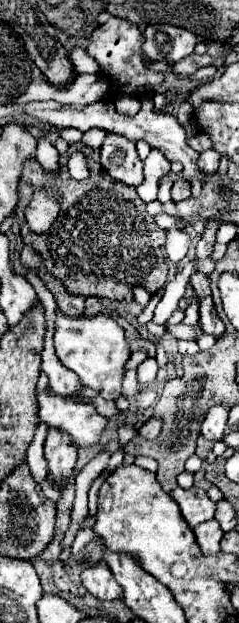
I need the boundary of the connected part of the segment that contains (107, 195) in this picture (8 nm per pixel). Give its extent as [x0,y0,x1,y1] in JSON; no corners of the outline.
[17,142,167,316]

